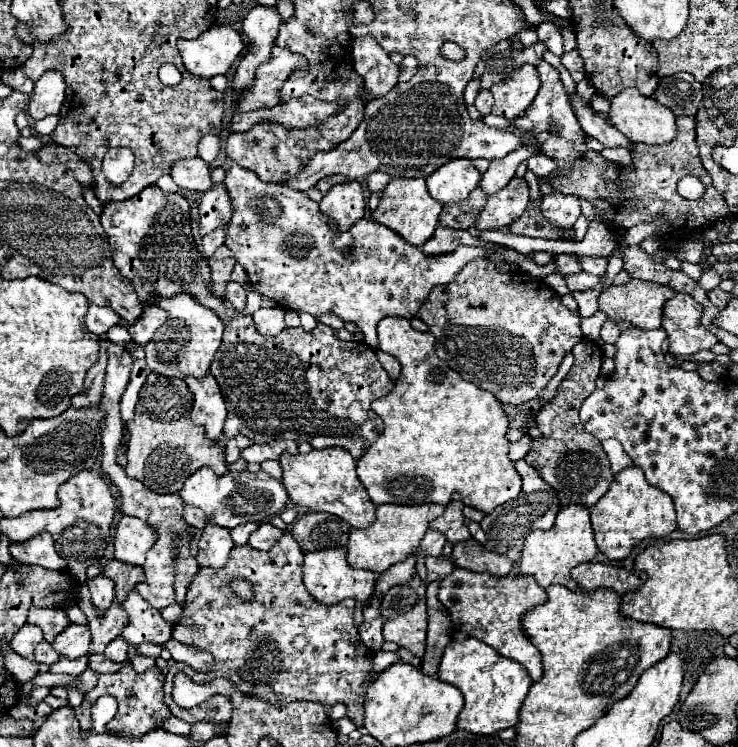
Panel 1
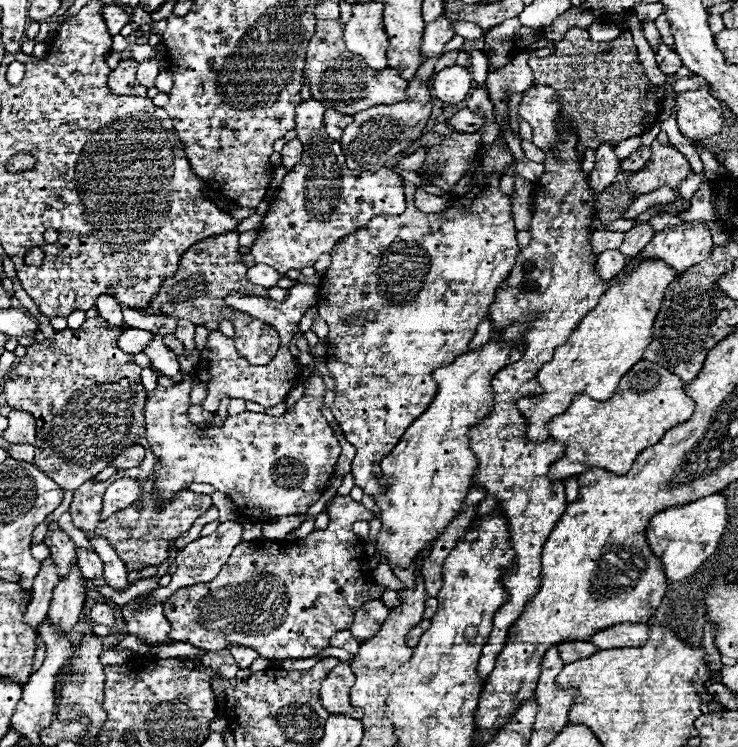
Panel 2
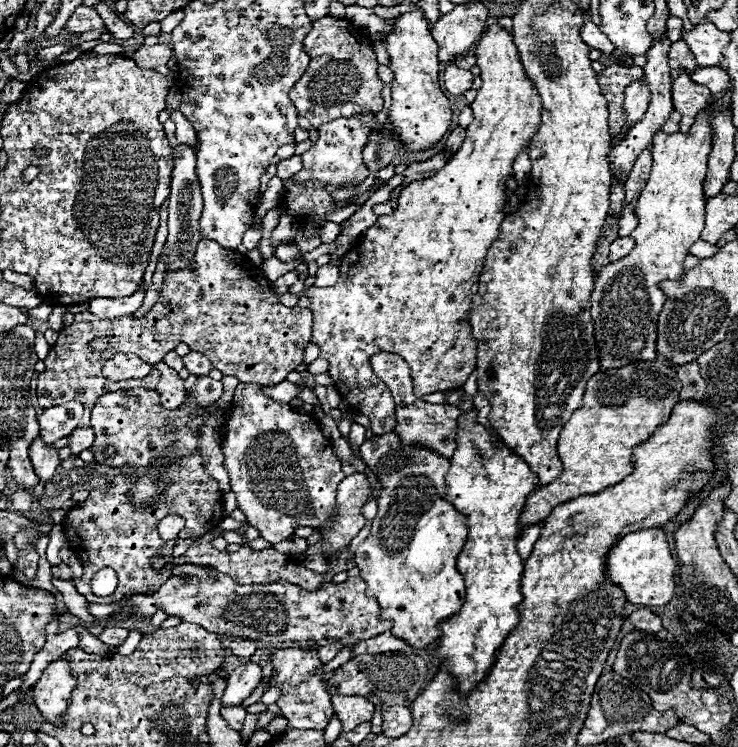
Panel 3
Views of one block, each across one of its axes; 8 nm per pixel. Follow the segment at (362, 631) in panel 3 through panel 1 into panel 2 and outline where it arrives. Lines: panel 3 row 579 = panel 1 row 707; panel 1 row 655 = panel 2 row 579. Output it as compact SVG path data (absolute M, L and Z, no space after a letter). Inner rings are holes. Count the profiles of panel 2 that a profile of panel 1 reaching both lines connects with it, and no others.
M336 496L328 508L330 524L326 530L314 530L302 540L250 540L240 542L220 574L202 584L178 588L170 600L164 602L164 614L172 624L170 638L188 642L202 650L224 650L234 644L254 648L262 658L310 658L328 646L330 636L340 630L348 630L354 620L354 612L368 600L380 598L384 588L372 580L368 554L364 554L364 542L352 532L352 524L358 520L372 520L374 514L350 496Z

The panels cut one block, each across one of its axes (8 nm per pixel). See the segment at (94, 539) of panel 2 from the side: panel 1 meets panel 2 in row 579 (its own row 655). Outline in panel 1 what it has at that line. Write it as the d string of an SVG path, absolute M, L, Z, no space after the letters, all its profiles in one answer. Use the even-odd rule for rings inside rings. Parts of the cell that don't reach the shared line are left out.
M118 636L118 638L114 638L114 640L106 646L104 656L106 656L108 660L112 660L112 662L126 662L126 660L128 660L128 654L126 654L126 652L128 652L128 642Z

